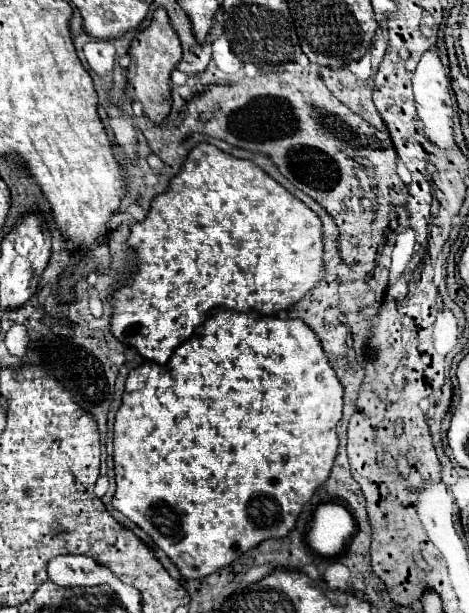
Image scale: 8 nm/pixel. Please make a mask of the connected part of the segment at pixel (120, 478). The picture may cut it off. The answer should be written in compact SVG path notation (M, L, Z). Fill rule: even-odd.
M218 311L210 315L196 331L190 341L184 341L174 349L166 365L146 361L128 373L126 389L122 395L122 405L116 411L114 421L114 475L116 493L112 499L114 509L126 515L142 531L146 531L154 543L174 561L184 577L206 577L224 565L230 565L244 551L256 547L268 537L286 537L294 527L302 507L314 491L328 479L332 461L338 449L336 423L342 417L342 393L344 387L338 381L320 339L302 319L278 319L274 315L262 317L260 313L236 313Z

